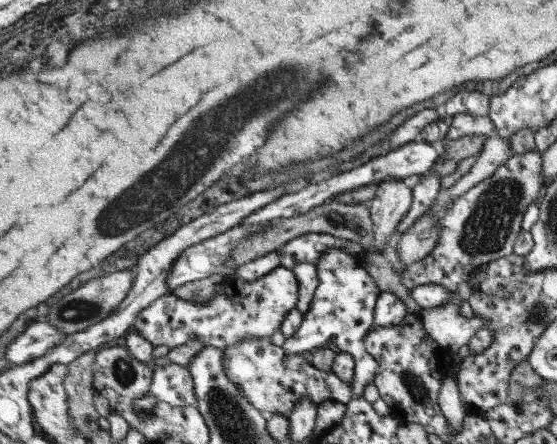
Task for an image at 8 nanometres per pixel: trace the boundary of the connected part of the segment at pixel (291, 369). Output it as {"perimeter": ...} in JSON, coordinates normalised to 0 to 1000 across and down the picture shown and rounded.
{"perimeter":[[[449,759],[404,788],[404,831],[413,858],[434,872],[434,890],[479,937],[510,930],[513,939],[546,894],[560,890],[564,908],[600,901],[596,878],[585,867],[585,842],[560,818],[558,804],[539,795],[515,797],[508,782],[478,759]]]}

